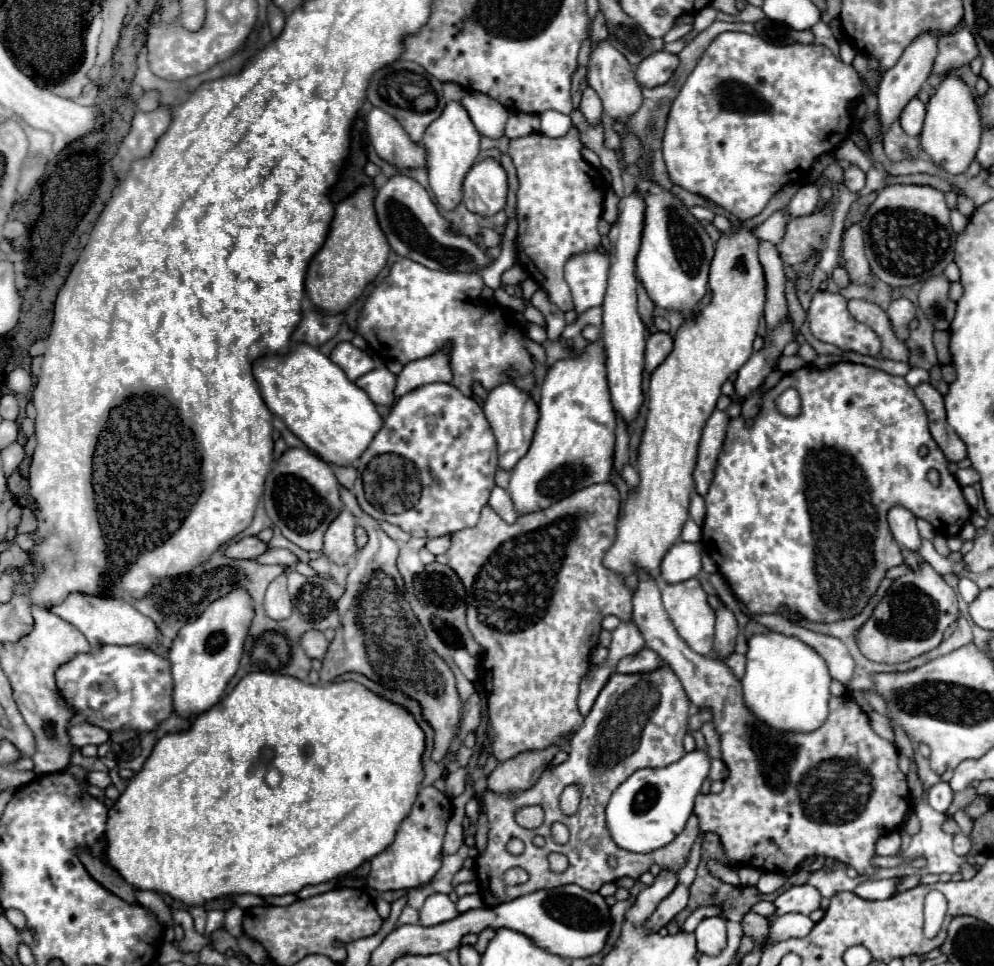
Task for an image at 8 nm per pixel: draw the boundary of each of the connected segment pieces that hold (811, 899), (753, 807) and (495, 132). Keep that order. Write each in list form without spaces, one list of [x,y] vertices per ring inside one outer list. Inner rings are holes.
[[[811,884],[793,886],[775,900],[777,914],[769,916],[769,920],[773,922],[777,916],[787,914],[787,912],[799,912],[799,914],[809,916],[813,910],[819,908],[819,900],[821,900],[821,894],[815,886],[811,886]]]
[[[639,572],[639,586],[637,590],[633,592],[633,622],[635,626],[639,628],[639,632],[643,634],[645,638],[645,644],[649,650],[657,652],[663,662],[677,674],[677,678],[681,680],[683,688],[687,690],[687,696],[693,704],[697,704],[699,708],[711,708],[713,710],[713,724],[717,728],[717,732],[721,734],[721,750],[723,750],[723,760],[729,768],[729,776],[725,780],[725,788],[721,794],[699,794],[697,800],[695,800],[695,814],[701,818],[701,830],[703,832],[715,832],[719,838],[721,838],[721,844],[727,852],[727,858],[731,864],[737,864],[737,866],[755,866],[759,870],[767,870],[767,872],[785,872],[785,870],[791,870],[791,868],[797,868],[805,858],[809,856],[815,856],[815,854],[821,854],[825,858],[833,858],[833,860],[839,860],[839,862],[845,862],[849,866],[853,866],[859,874],[871,874],[875,870],[875,866],[871,866],[871,858],[875,856],[875,842],[897,830],[907,812],[909,812],[909,786],[907,786],[907,778],[905,774],[897,768],[897,748],[893,746],[893,742],[877,736],[873,732],[873,728],[869,726],[869,720],[867,720],[867,714],[855,704],[853,698],[849,696],[833,696],[831,702],[829,702],[829,718],[825,720],[825,724],[813,732],[807,732],[807,734],[787,734],[787,732],[777,732],[773,728],[769,728],[767,724],[755,720],[755,716],[745,708],[743,704],[743,692],[741,692],[741,682],[731,674],[731,670],[725,666],[723,660],[717,660],[717,658],[711,658],[711,656],[701,656],[697,652],[693,652],[683,640],[681,636],[677,634],[677,630],[673,628],[663,604],[661,604],[661,592],[659,592],[659,584],[649,578],[645,572]]]
[[[465,92],[465,96],[459,102],[467,110],[479,134],[489,138],[503,136],[503,128],[509,118],[509,112],[505,110],[505,106],[501,106],[497,100],[481,92]]]

